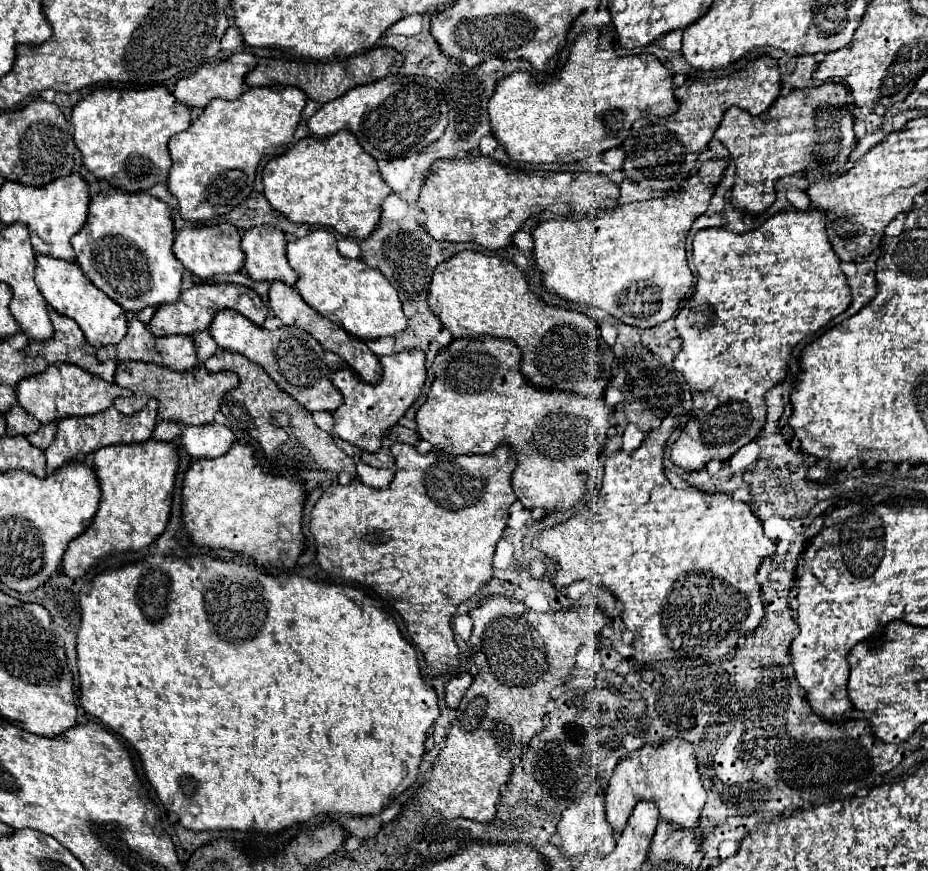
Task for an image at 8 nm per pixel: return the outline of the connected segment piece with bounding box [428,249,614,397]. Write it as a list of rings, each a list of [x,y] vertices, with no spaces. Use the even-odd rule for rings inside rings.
[[[468,249],[436,265],[428,305],[454,339],[480,335],[512,339],[522,349],[520,371],[534,387],[596,397],[604,393],[612,377],[614,353],[604,343],[598,325],[584,313],[542,301],[530,291],[516,263],[506,257]]]

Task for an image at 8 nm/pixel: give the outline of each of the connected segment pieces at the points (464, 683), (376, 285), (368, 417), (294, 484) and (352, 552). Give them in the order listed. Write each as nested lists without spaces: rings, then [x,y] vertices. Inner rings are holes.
[[[460,673],[460,675],[452,677],[446,683],[446,705],[448,707],[458,707],[460,699],[468,691],[470,683],[472,683],[472,675],[470,673]]]
[[[314,229],[306,237],[288,243],[286,249],[288,263],[298,273],[296,289],[304,301],[326,319],[332,319],[362,341],[390,337],[406,329],[406,315],[396,289],[386,281],[380,269],[368,267],[362,259],[340,257],[332,231]]]
[[[420,349],[402,351],[396,355],[384,355],[379,358],[384,369],[382,379],[376,385],[364,383],[352,369],[338,369],[332,373],[332,383],[344,397],[344,403],[334,411],[334,437],[340,437],[364,451],[376,453],[380,449],[380,439],[386,429],[390,429],[398,419],[408,411],[408,407],[420,397],[422,385],[426,381],[426,355]]]
[[[236,441],[228,453],[216,459],[194,461],[184,477],[182,495],[184,527],[196,545],[244,553],[266,569],[292,569],[296,565],[304,543],[300,525],[306,491],[296,477],[264,473],[252,445]]]
[[[394,443],[394,459],[396,459],[396,473],[394,479],[388,487],[384,489],[374,489],[374,487],[366,487],[360,481],[350,481],[348,485],[340,485],[334,483],[328,491],[322,493],[320,501],[314,505],[312,515],[310,515],[310,533],[316,539],[316,549],[318,549],[318,563],[332,575],[342,577],[346,581],[356,581],[368,589],[372,589],[374,593],[378,593],[382,599],[386,599],[406,621],[406,629],[410,631],[410,637],[414,641],[414,645],[418,645],[418,649],[424,653],[424,659],[428,663],[428,667],[432,669],[432,675],[438,673],[454,673],[458,669],[458,647],[454,641],[454,633],[452,633],[452,617],[458,609],[458,605],[462,601],[466,601],[470,595],[474,595],[482,585],[486,585],[492,579],[492,557],[496,551],[496,543],[502,537],[502,531],[506,527],[506,519],[508,519],[508,507],[516,501],[514,489],[510,485],[510,475],[516,467],[516,455],[512,453],[512,449],[508,445],[498,445],[492,453],[488,455],[450,455],[444,451],[428,451],[426,455],[418,453],[416,447],[406,445],[406,443]]]

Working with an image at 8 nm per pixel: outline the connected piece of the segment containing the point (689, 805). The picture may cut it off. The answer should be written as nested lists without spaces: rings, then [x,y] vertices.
[[[678,737],[664,739],[660,745],[644,745],[628,753],[616,765],[606,789],[606,819],[614,829],[624,829],[638,801],[654,801],[660,817],[678,827],[694,827],[706,803],[706,789],[698,773],[694,747]]]

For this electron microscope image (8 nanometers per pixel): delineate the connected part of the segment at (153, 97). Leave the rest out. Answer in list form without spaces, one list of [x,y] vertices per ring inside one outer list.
[[[162,85],[148,89],[96,89],[86,95],[72,109],[72,125],[74,125],[74,143],[82,153],[84,165],[98,177],[106,179],[112,187],[122,191],[140,193],[148,191],[158,183],[166,183],[170,171],[170,155],[168,155],[168,139],[180,131],[190,127],[190,107],[180,105],[176,97]]]

